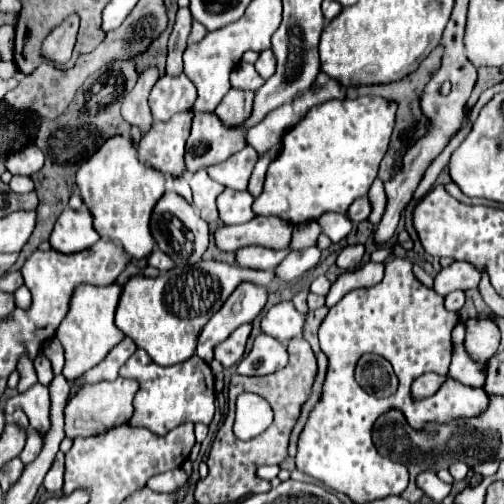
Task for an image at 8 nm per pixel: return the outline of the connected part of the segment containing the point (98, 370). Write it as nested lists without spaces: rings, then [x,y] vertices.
[[[129,337],[123,339],[123,341],[107,355],[105,361],[101,361],[101,363],[95,365],[91,371],[87,371],[85,375],[81,375],[81,377],[77,379],[77,383],[87,385],[87,383],[97,383],[97,381],[107,381],[107,379],[113,381],[113,379],[117,379],[121,365],[135,353],[135,349],[137,349],[137,345],[135,345]]]

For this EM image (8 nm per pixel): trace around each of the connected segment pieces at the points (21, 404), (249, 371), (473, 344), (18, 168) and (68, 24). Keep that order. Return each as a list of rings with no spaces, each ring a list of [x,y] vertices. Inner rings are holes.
[[[37,383],[27,393],[9,399],[3,405],[3,413],[5,413],[5,417],[11,417],[15,409],[23,409],[27,413],[27,417],[29,417],[31,429],[35,429],[45,439],[45,433],[51,427],[49,407],[51,407],[51,399],[49,399],[47,387],[43,387],[41,383]]]
[[[261,333],[255,337],[253,349],[237,365],[237,375],[263,377],[281,371],[285,365],[287,365],[287,347],[281,341]]]
[[[467,319],[465,325],[467,325],[465,337],[467,353],[479,363],[487,363],[499,347],[501,341],[499,327],[491,319]]]
[[[29,145],[7,159],[7,169],[13,175],[33,175],[43,167],[45,155],[37,145]]]
[[[67,17],[57,31],[53,31],[53,35],[49,35],[43,41],[43,53],[47,59],[55,61],[55,63],[67,63],[75,45],[75,37],[77,37],[77,27],[79,27],[79,19]]]

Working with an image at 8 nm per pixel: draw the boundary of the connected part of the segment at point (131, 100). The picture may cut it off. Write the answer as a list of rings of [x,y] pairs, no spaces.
[[[147,67],[137,85],[133,87],[133,91],[127,93],[127,97],[123,99],[123,105],[121,105],[121,115],[123,119],[129,123],[129,125],[137,125],[141,129],[141,133],[149,131],[149,127],[153,125],[153,117],[151,117],[151,111],[149,111],[149,105],[147,105],[147,97],[149,97],[149,91],[153,87],[153,83],[159,79],[159,73],[155,67]]]

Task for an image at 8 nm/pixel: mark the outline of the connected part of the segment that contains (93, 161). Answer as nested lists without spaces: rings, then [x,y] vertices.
[[[111,137],[97,153],[79,165],[79,195],[93,215],[93,227],[101,237],[113,239],[135,259],[147,259],[155,249],[149,219],[157,199],[165,193],[165,175],[137,159],[137,147],[129,137]]]

